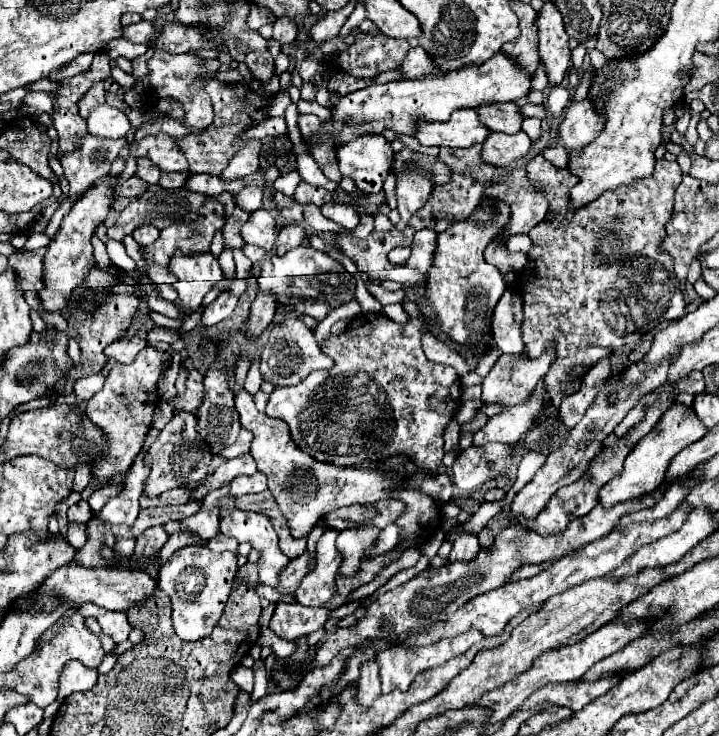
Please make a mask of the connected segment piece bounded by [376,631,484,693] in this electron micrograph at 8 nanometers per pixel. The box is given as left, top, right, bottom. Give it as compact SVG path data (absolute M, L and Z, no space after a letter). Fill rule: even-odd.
M468 631L466 635L458 635L454 639L442 639L442 643L434 643L434 647L414 647L414 651L406 651L406 647L390 647L384 649L376 655L376 661L380 665L380 679L382 679L382 693L390 693L394 689L402 689L406 691L416 675L420 675L422 671L436 667L436 665L444 665L446 661L450 661L452 657L464 655L474 643L482 641L484 635L480 631Z

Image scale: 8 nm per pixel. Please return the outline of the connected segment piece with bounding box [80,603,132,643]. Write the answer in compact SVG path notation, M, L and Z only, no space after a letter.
M88 603L86 607L80 607L80 615L94 617L100 623L102 633L108 635L110 639L114 639L114 643L126 641L130 629L132 629L128 619L126 619L126 613L122 613L122 611L106 611L104 607L94 607L94 603Z

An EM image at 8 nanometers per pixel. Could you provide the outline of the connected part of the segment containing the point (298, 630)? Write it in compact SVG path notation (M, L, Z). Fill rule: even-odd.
M276 603L274 615L270 619L270 629L288 641L294 641L296 637L308 635L312 631L318 631L324 627L324 623L330 619L330 609L326 607L304 607L300 603Z

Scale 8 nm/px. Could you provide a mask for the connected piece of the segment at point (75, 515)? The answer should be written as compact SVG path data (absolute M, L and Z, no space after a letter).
M80 499L78 503L74 503L70 509L68 509L68 521L82 521L82 523L88 523L92 519L92 511L88 507L88 501Z

